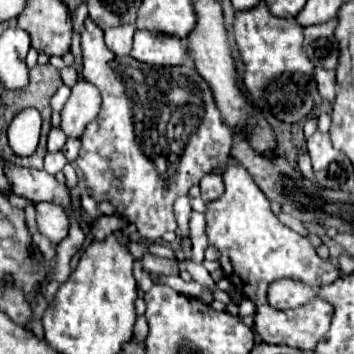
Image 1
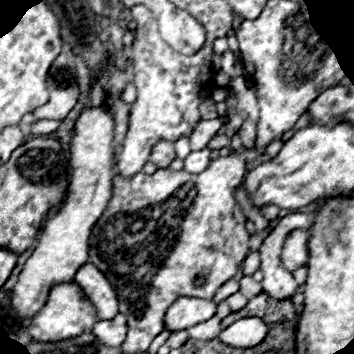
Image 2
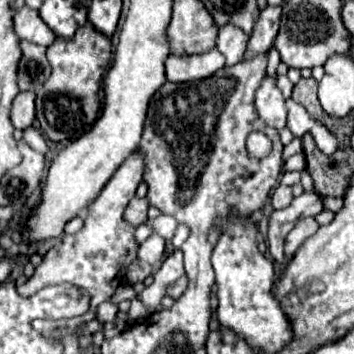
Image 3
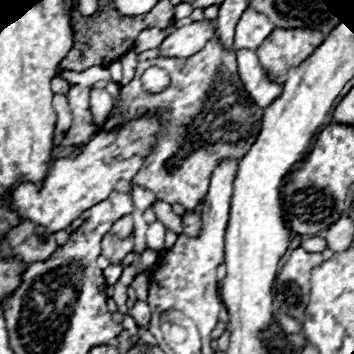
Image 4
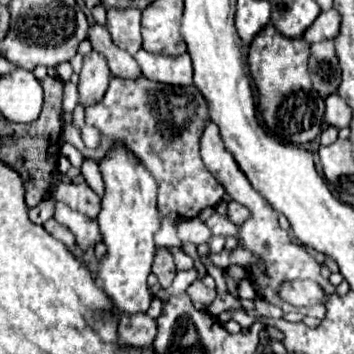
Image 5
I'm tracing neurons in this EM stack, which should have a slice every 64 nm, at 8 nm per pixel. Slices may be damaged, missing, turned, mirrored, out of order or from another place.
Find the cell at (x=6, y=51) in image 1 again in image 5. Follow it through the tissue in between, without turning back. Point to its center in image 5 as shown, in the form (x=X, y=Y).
(x=19, y=95)

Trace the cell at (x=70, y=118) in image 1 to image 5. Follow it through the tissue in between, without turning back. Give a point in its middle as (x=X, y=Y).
(x=95, y=78)

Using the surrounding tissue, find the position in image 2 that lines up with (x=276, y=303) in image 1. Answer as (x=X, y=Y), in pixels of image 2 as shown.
(x=201, y=31)

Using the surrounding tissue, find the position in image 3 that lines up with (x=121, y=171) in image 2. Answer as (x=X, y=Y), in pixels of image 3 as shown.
(x=124, y=165)

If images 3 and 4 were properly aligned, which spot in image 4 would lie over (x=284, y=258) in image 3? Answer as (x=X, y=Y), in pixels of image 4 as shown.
(x=55, y=143)

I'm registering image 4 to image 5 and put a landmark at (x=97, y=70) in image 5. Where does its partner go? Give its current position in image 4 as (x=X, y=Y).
(x=206, y=31)

